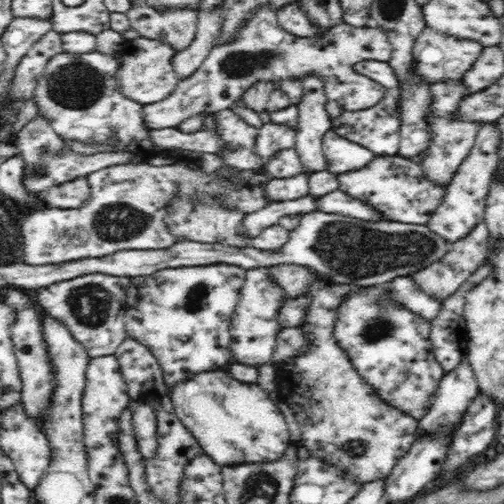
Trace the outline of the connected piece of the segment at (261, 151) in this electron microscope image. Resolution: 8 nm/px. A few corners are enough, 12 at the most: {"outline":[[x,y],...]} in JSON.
{"outline":[[272,122],[258,128],[255,151],[264,172],[275,152],[295,148],[296,132]]}

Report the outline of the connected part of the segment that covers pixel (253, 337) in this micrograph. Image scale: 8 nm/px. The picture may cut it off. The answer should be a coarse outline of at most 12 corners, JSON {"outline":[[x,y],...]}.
{"outline":[[270,266],[246,270],[229,326],[234,360],[253,367],[276,350],[288,300]]}

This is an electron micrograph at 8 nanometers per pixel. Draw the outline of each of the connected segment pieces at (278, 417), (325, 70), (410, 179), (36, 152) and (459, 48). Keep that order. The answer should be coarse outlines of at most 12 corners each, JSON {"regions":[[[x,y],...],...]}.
{"regions":[[[227,370],[171,388],[181,423],[221,467],[272,462],[284,416]],[[262,4],[213,46],[144,126],[216,115],[260,82],[320,76],[333,124],[386,91],[355,72],[388,63],[382,29],[295,37]],[[375,156],[338,189],[391,221],[426,225],[446,185]],[[39,116],[15,135],[24,187],[51,186],[114,165],[130,152],[80,155]],[[425,26],[414,74],[428,85],[461,80],[484,46]]]}

